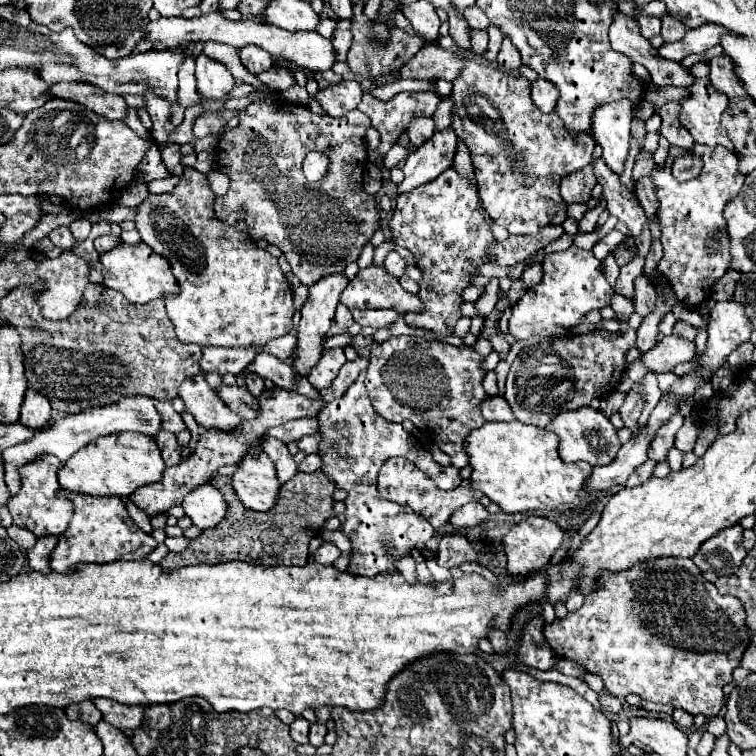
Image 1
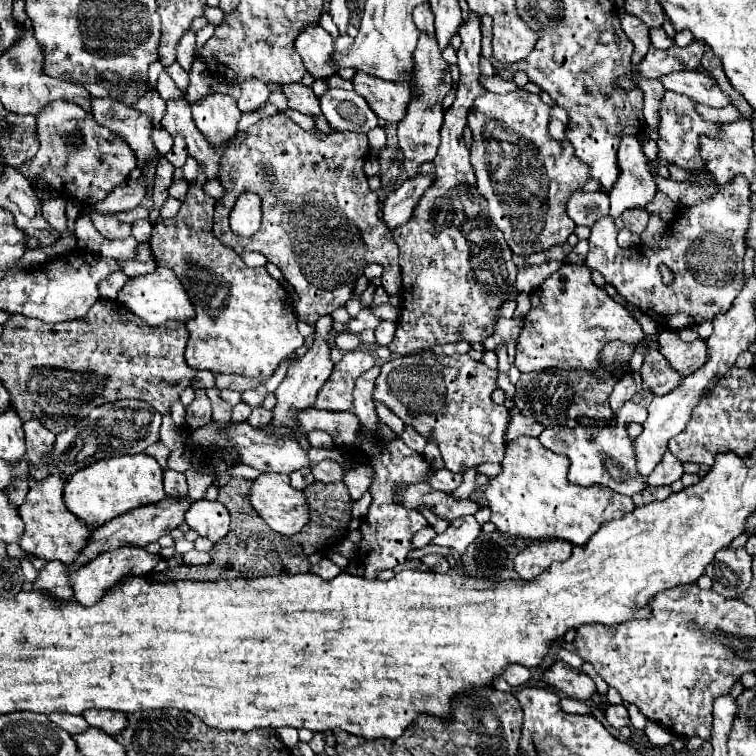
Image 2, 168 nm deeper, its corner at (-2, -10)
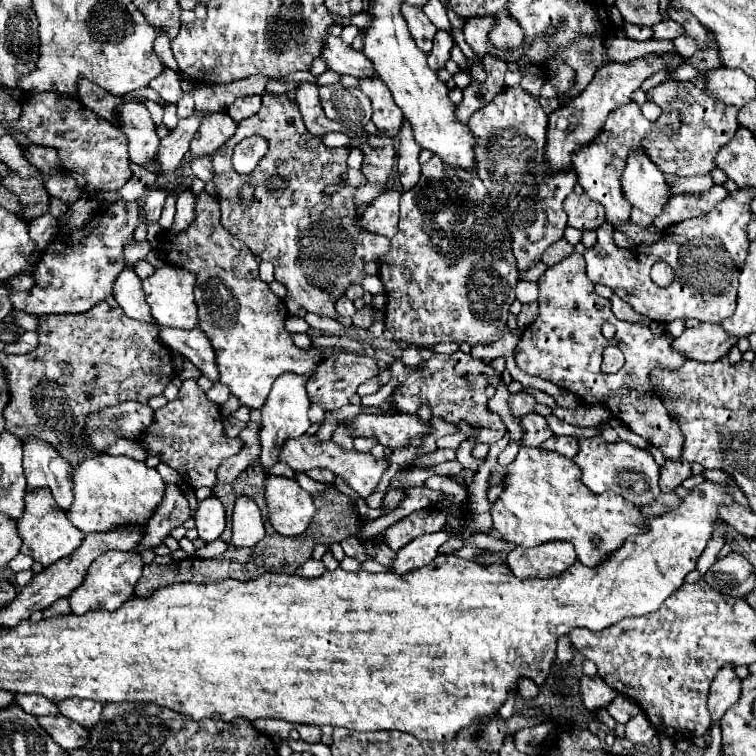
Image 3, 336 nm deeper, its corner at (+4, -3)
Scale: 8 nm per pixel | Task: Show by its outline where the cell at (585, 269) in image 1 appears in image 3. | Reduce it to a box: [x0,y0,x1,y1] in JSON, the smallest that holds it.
[515,253,687,461]

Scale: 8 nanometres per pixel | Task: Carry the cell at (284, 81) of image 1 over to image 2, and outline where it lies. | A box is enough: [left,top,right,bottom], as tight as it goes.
[281,84,321,116]

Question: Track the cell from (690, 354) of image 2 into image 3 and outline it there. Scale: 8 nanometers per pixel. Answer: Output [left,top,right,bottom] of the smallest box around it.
[675,323,737,361]

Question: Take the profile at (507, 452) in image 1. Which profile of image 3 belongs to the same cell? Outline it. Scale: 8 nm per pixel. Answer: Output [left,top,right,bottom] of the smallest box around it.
[491,447,647,567]

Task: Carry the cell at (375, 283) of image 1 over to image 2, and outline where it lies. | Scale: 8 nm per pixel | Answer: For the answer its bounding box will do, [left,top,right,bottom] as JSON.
[365,304,399,322]

